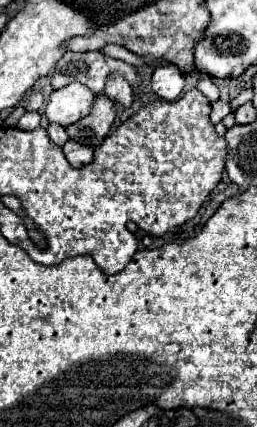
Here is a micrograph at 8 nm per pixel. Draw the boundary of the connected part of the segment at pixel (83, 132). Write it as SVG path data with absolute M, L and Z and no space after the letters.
M102 95L96 99L90 115L68 125L66 133L70 139L78 141L80 145L98 147L106 139L106 135L110 133L114 117L116 117L116 109L114 109L112 99Z

